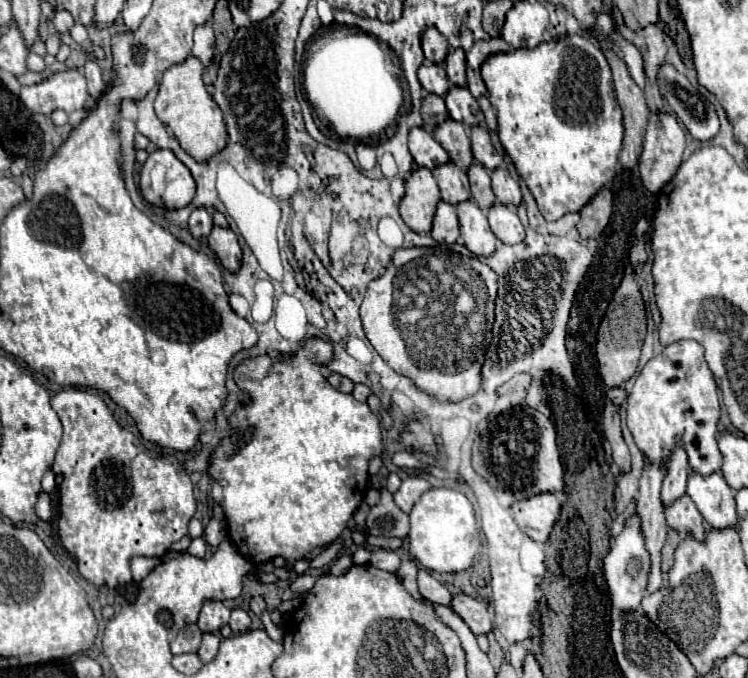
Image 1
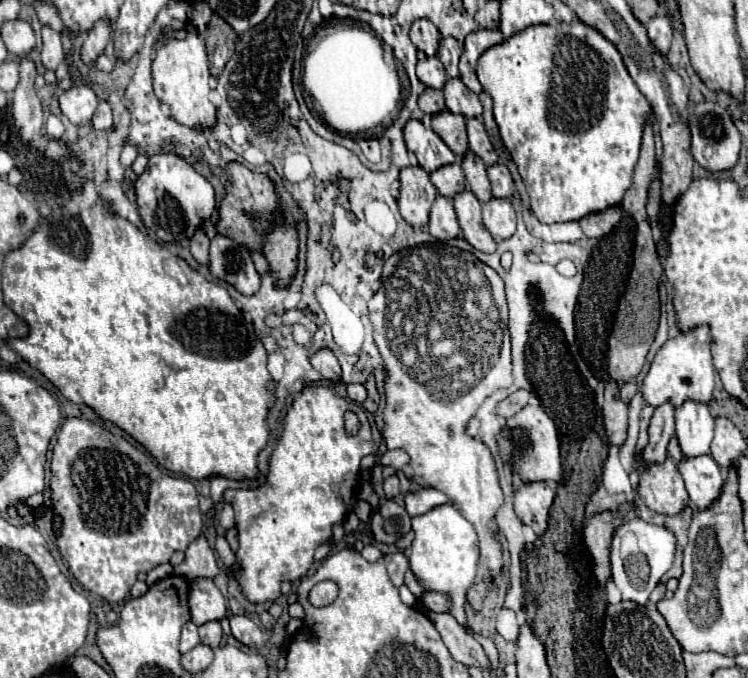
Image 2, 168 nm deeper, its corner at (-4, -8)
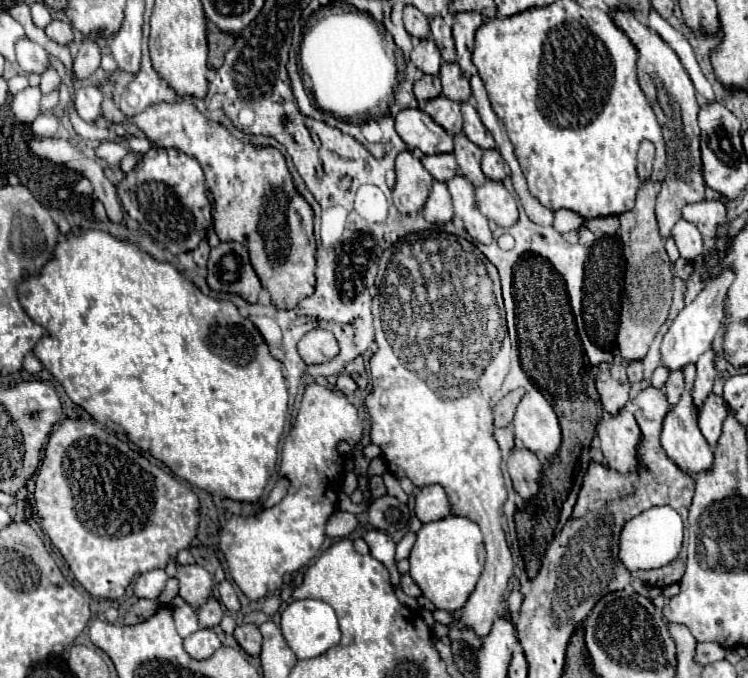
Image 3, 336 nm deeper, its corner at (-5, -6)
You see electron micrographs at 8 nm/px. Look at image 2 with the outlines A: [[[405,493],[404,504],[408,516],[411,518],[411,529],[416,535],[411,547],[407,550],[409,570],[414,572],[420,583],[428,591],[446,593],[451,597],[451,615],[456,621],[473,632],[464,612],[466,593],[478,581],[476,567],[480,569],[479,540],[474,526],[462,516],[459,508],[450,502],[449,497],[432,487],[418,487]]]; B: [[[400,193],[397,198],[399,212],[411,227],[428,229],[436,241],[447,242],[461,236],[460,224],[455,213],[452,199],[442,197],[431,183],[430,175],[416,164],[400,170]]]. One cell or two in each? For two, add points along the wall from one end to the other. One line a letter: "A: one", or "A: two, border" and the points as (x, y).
A: two, border (449, 502), (433, 506), (411, 518)
B: two, border (439, 194), (433, 200), (430, 207), (427, 226)

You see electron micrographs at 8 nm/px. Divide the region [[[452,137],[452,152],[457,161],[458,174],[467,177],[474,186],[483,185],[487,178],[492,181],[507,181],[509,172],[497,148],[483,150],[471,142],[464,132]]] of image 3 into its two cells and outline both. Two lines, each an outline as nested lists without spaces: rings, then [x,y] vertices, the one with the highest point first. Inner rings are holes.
[[[464,132],[453,135],[453,155],[457,161],[458,174],[467,177],[474,186],[483,185],[485,177],[481,169],[483,149],[471,142]]]
[[[497,148],[483,150],[481,169],[485,177],[488,177],[492,181],[505,182],[509,177],[506,163]]]

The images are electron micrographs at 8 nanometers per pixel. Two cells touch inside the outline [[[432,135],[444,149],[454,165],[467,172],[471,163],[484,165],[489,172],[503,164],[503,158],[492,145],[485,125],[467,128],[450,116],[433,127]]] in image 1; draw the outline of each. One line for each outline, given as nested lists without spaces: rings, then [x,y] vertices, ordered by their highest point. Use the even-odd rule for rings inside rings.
[[[449,116],[433,128],[434,139],[446,149],[452,163],[467,172],[468,167],[474,162],[467,126]]]
[[[485,125],[471,127],[468,129],[468,132],[472,154],[474,154],[474,162],[484,165],[489,172],[494,171],[496,167],[500,167],[504,163],[503,158],[492,145]]]

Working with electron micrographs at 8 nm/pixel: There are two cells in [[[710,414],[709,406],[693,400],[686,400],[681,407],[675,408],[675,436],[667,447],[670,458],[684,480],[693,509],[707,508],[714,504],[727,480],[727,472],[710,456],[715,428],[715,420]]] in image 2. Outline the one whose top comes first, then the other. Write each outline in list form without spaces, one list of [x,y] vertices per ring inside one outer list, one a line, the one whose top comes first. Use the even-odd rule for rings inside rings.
[[[693,400],[675,408],[675,436],[685,459],[711,454],[715,420],[710,414],[709,406]]]
[[[676,436],[671,439],[667,451],[684,480],[692,508],[707,508],[714,504],[726,483],[727,472],[709,454],[685,459]]]

